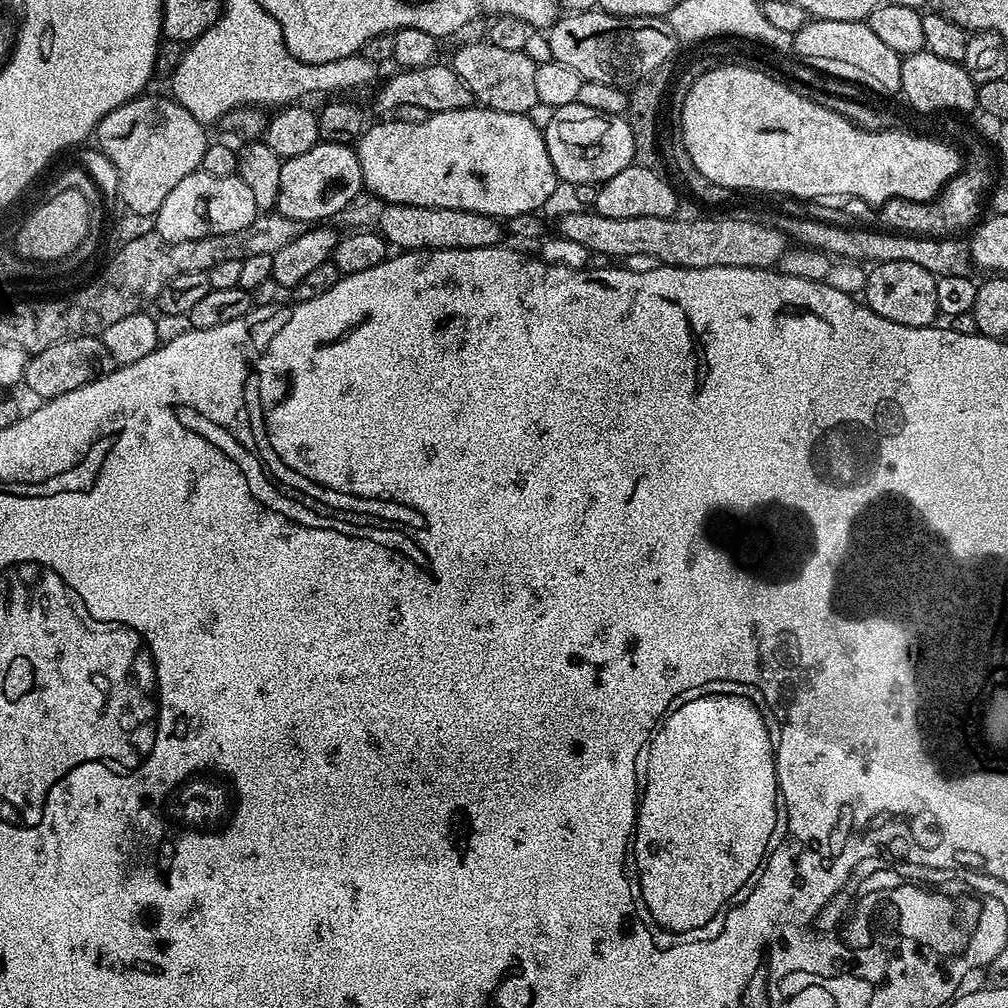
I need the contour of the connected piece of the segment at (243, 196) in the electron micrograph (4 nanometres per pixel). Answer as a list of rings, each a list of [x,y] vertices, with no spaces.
[[[199,170],[192,172],[170,194],[166,194],[166,202],[155,214],[155,235],[161,236],[170,242],[186,242],[194,238],[206,238],[210,234],[230,234],[230,230],[242,230],[242,226],[250,226],[254,218],[258,215],[258,209],[254,202],[254,194],[246,187],[246,182],[242,182],[240,177],[227,176],[226,178],[214,178],[214,174],[206,174]]]

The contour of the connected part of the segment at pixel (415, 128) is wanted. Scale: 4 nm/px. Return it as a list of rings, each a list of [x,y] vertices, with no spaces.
[[[473,106],[449,112],[433,112],[415,124],[412,120],[384,118],[381,124],[369,123],[355,145],[362,170],[364,188],[384,204],[457,208],[507,218],[536,212],[556,192],[558,177],[547,153],[544,132],[530,122],[527,114],[495,112]]]

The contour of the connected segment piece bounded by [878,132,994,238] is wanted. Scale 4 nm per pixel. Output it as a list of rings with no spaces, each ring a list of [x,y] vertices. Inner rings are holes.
[[[968,132],[961,134],[960,144],[959,147],[963,152],[960,169],[944,183],[937,196],[933,196],[930,200],[903,200],[895,196],[894,199],[879,205],[880,220],[884,223],[881,225],[885,229],[914,236],[952,238],[976,227],[982,216],[980,207],[985,207],[994,188],[992,182],[994,152],[989,145],[988,149],[978,137],[971,136]]]

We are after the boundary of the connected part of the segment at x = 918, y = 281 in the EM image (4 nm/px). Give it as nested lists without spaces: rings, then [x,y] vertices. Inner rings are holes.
[[[882,262],[869,271],[862,300],[874,314],[890,318],[890,322],[911,328],[930,328],[940,316],[936,282],[937,277],[930,270],[914,262]]]

